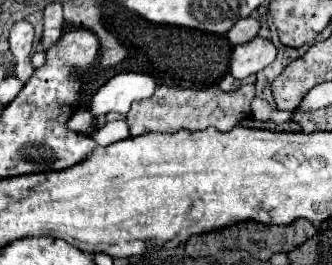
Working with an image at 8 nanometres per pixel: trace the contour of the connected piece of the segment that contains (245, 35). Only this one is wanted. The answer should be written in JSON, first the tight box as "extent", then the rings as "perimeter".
{"extent":[228,16,260,46],"perimeter":[[[252,16],[242,18],[242,20],[238,20],[238,22],[232,26],[232,30],[228,32],[228,40],[230,40],[232,46],[238,46],[238,44],[242,44],[242,42],[248,42],[248,40],[256,38],[258,28],[260,28],[260,22],[258,22],[256,18],[252,18]]]}

